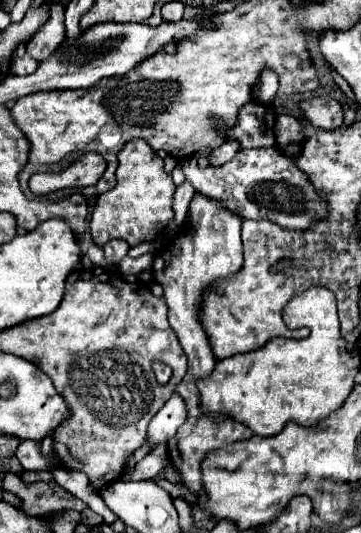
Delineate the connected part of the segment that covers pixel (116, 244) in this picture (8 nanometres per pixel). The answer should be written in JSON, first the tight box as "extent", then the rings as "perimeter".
{"extent":[102,239,130,265],"perimeter":[[[112,239],[112,241],[108,241],[102,249],[104,249],[104,255],[106,255],[106,261],[108,261],[110,265],[118,265],[120,259],[126,257],[130,245],[128,245],[126,241],[122,241],[122,239]]]}

